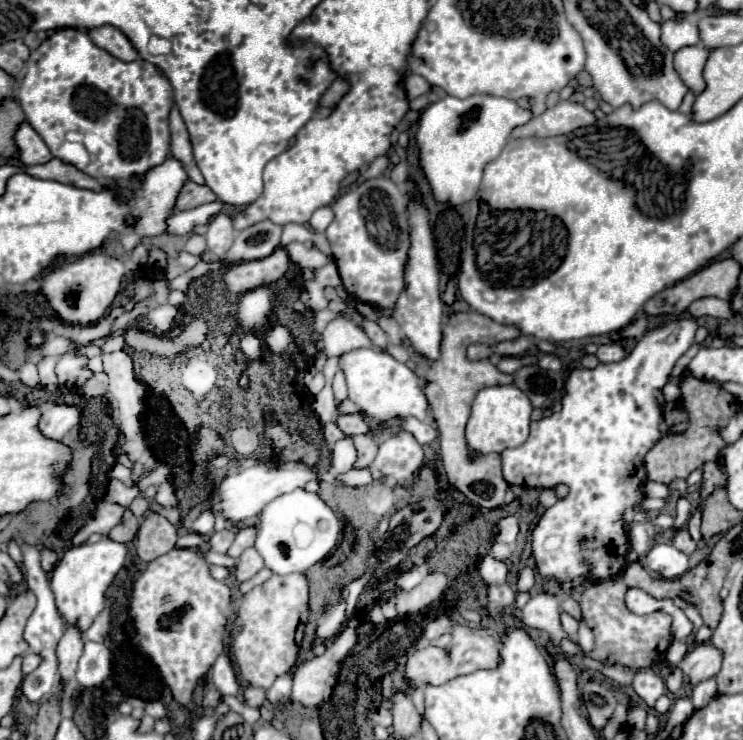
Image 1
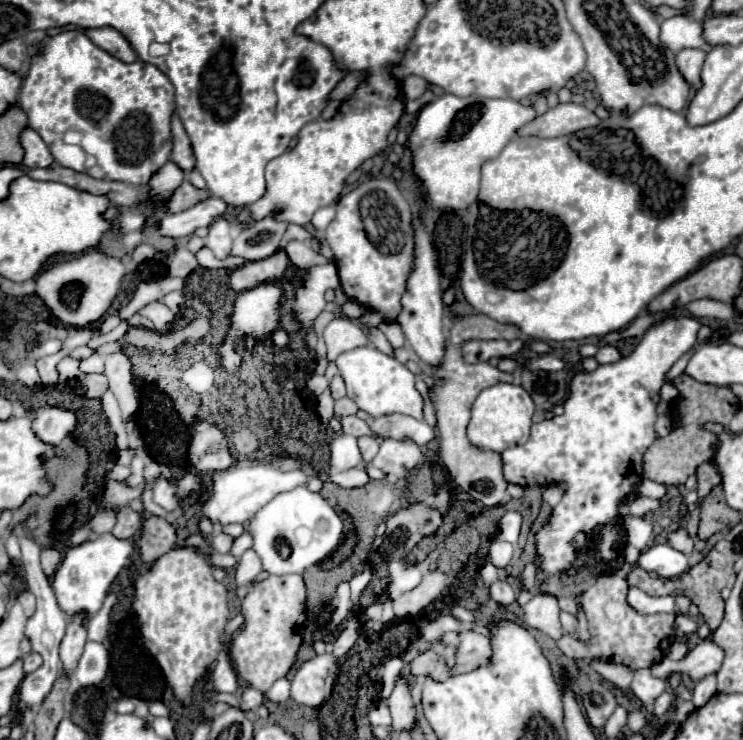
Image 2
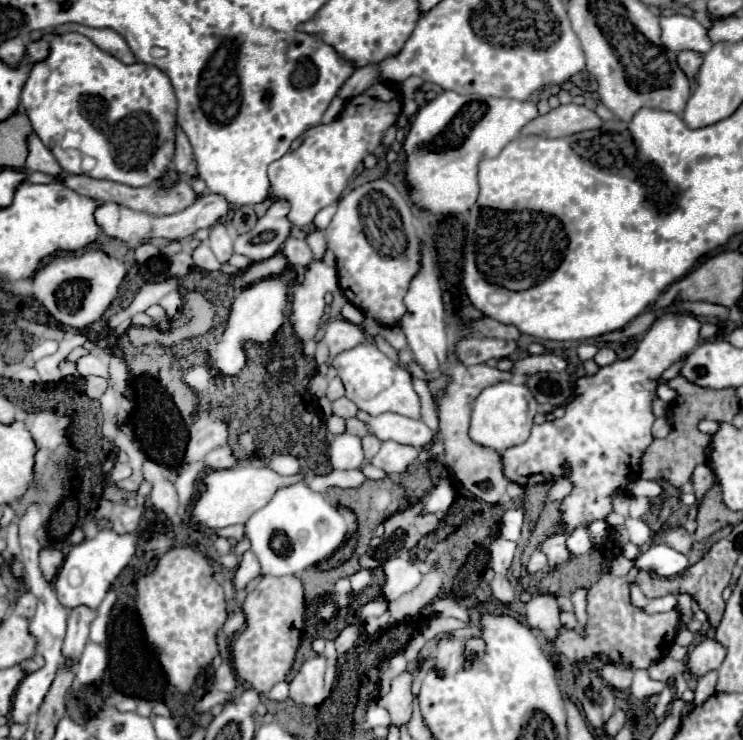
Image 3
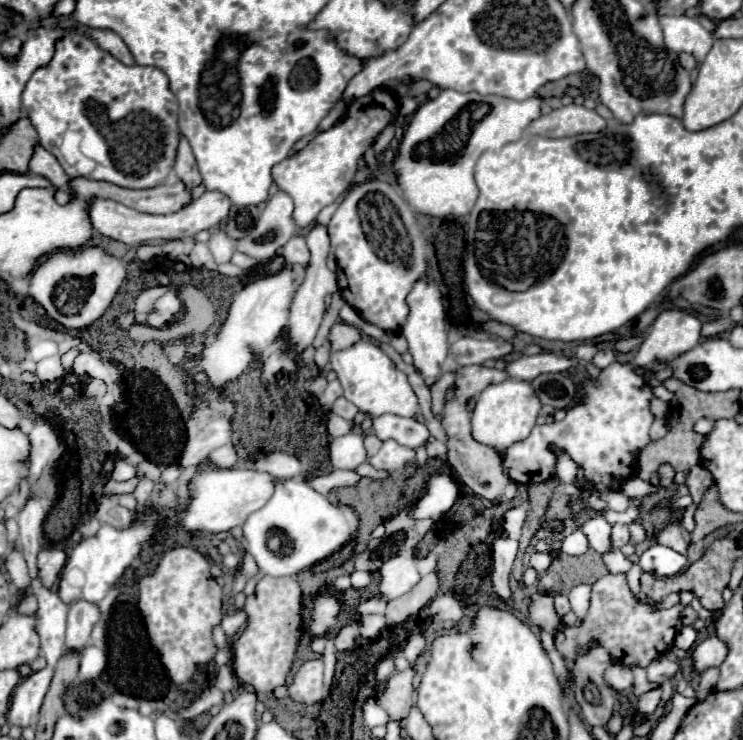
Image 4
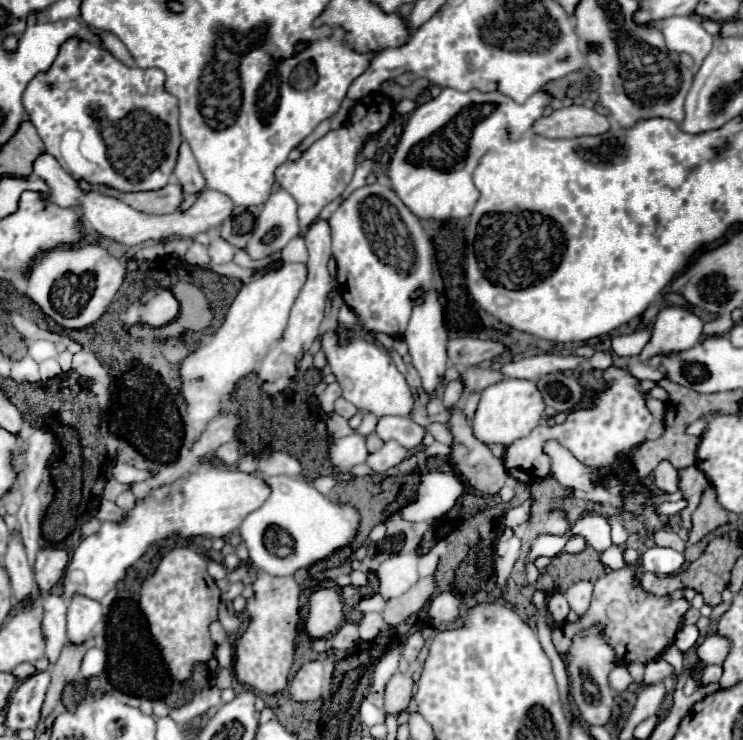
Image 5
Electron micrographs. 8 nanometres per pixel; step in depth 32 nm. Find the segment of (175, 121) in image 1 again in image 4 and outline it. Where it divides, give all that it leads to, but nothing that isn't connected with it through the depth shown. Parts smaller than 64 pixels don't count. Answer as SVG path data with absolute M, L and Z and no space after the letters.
M180 136L180 144L178 144L178 152L176 152L176 162L174 162L174 174L192 190L196 184L202 182L192 148L188 144L188 140L184 136Z

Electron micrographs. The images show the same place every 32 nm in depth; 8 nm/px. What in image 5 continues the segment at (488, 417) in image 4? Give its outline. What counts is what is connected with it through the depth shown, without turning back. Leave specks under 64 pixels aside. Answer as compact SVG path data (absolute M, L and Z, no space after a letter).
M504 378L502 382L488 386L480 394L480 402L478 402L478 408L474 414L474 422L472 422L472 430L480 442L500 444L500 446L508 448L518 438L528 436L538 426L538 420L542 414L544 414L544 400L536 388L536 382Z

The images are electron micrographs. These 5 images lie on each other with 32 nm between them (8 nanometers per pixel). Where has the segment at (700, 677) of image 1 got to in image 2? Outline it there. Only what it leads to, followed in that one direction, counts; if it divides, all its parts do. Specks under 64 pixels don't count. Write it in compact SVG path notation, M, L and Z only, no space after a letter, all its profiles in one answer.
M708 638L708 640L702 640L694 650L690 650L682 660L672 661L664 657L660 663L657 663L658 666L662 664L658 674L652 672L652 675L665 680L671 674L678 672L688 674L692 682L698 682L710 674L716 674L720 670L722 660L724 660L724 650Z

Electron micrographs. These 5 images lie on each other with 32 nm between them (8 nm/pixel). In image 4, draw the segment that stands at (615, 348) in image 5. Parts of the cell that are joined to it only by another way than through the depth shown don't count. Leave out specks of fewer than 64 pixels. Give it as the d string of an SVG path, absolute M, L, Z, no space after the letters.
M630 336L630 338L622 338L616 342L616 350L618 352L632 352L632 350L638 350L638 346L642 344L642 336Z

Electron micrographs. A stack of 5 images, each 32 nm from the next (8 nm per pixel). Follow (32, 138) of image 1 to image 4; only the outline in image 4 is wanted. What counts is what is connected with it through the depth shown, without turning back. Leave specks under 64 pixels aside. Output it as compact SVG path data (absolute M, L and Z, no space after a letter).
M40 144L34 146L34 154L32 154L32 160L28 164L28 170L34 174L46 176L50 180L50 184L58 188L56 200L60 204L66 204L70 200L70 196L74 194L74 190L70 188L70 176L62 170L58 160L44 146L40 146Z

